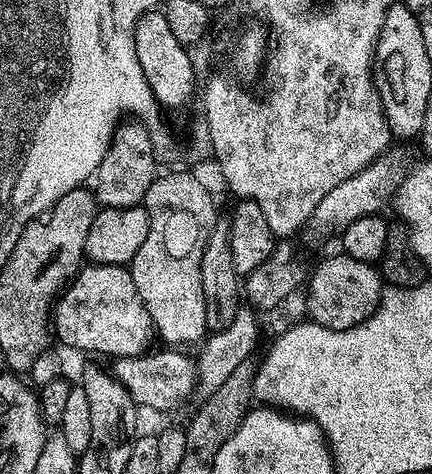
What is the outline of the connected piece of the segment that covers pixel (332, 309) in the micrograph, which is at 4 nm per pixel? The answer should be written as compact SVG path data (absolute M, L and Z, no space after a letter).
M337 251L334 257L325 257L313 269L309 277L309 298L305 301L305 309L309 312L308 320L314 325L326 325L328 329L349 329L352 325L363 323L377 310L381 301L383 280L380 272L373 269L360 256L349 257L344 251Z

